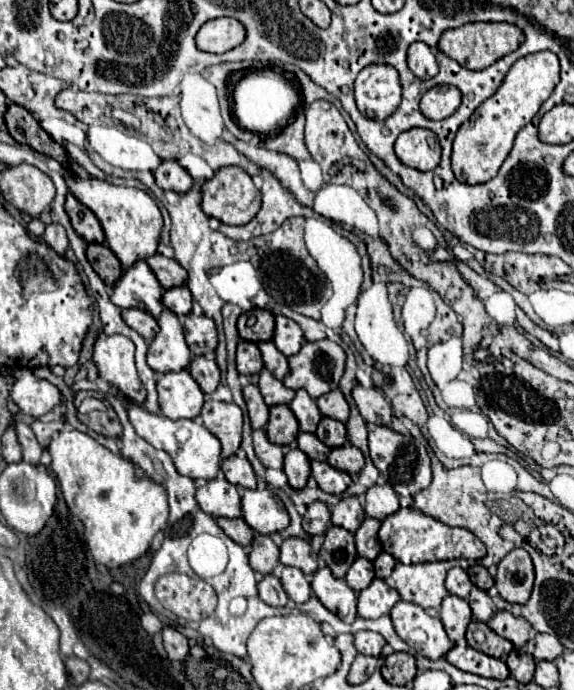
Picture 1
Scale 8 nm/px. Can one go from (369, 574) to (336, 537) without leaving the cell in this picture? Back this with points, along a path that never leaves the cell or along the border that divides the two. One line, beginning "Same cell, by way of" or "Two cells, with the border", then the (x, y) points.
Two cells, with the border (345, 579), (345, 576), (347, 575), (349, 568), (351, 568), (353, 562), (358, 558), (358, 556)

